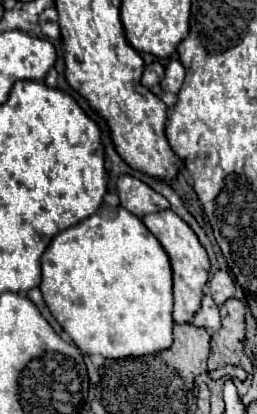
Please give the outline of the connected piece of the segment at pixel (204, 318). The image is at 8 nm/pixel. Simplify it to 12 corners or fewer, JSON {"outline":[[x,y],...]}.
{"outline":[[203,296],[195,326],[217,332],[221,328],[219,306]]}

